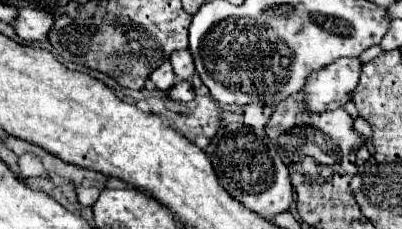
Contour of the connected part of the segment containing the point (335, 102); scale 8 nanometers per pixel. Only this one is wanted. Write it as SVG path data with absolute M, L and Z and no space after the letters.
M342 58L330 64L330 68L314 72L314 76L306 82L304 92L298 94L304 98L304 108L312 112L342 108L352 100L352 92L360 78L360 68L362 64L358 58Z

